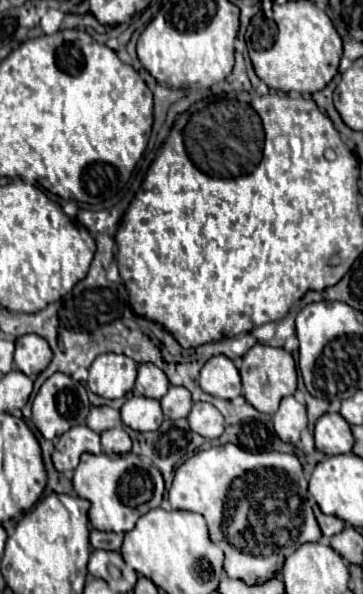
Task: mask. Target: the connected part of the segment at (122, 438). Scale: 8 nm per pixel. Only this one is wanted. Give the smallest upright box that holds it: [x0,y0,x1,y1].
[101,429,131,453]

